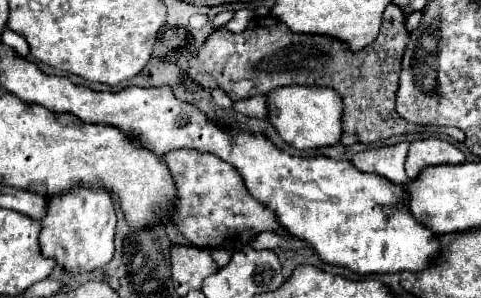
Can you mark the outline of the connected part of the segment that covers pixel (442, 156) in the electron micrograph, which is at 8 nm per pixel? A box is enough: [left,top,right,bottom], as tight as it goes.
[405,139,465,181]

